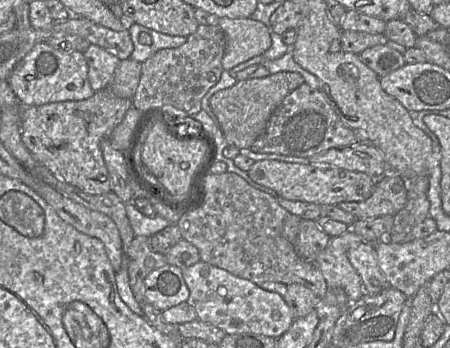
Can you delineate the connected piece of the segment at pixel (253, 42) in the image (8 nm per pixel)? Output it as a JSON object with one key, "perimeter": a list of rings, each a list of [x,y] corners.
{"perimeter":[[[222,17],[218,25],[226,35],[226,49],[222,59],[222,67],[226,71],[262,55],[271,46],[270,27],[250,17]]]}

